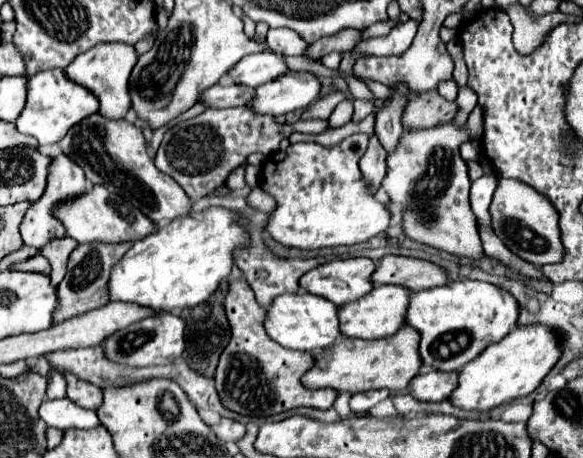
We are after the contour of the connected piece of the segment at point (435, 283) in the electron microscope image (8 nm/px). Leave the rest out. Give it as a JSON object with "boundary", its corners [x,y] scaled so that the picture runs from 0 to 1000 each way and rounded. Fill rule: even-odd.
{"boundary":[[[664,557],[650,570],[643,596],[636,600],[643,622],[691,622],[705,635],[739,631],[770,618],[767,592],[739,570],[691,561],[691,557]]]}

